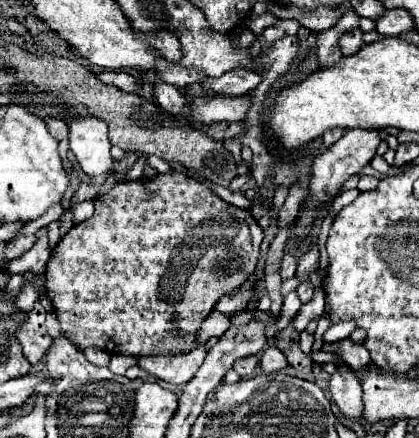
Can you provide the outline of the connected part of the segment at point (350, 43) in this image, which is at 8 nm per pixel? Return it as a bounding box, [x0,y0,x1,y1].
[339,29,363,55]

